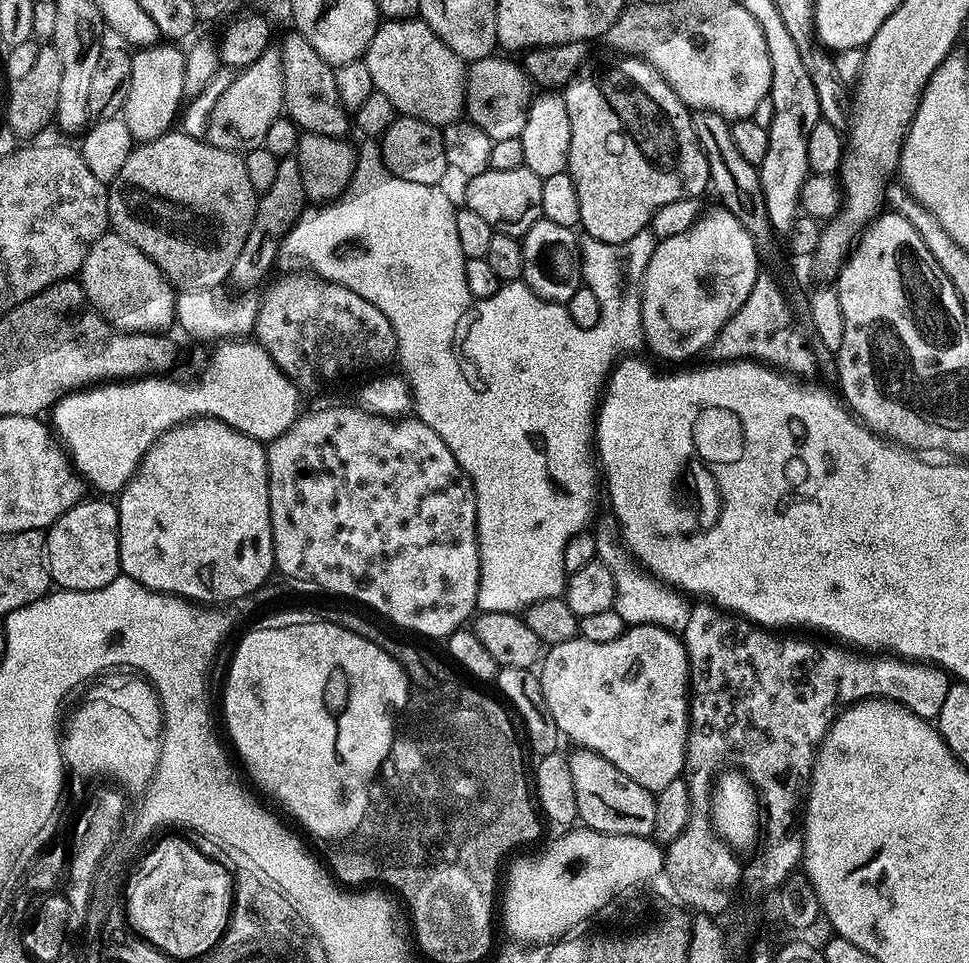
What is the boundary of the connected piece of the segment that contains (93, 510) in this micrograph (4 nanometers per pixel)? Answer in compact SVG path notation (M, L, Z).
M85 499L64 512L47 529L44 554L48 575L57 589L69 592L89 592L110 586L122 574L120 571L120 510L111 499Z

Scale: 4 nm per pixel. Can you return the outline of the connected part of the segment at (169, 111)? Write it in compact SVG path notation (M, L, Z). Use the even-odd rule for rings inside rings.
M155 42L147 46L140 46L132 52L130 66L130 90L126 94L126 102L122 119L130 130L133 141L143 142L164 136L173 127L176 115L180 112L180 103L186 100L184 95L184 58L185 53L179 52L177 45L172 42Z

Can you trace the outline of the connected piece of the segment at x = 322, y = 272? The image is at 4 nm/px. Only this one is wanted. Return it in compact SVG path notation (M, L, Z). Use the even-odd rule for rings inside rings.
M364 142L364 145L359 145L358 148L356 174L352 178L352 185L341 194L339 200L325 203L323 206L305 207L304 213L296 219L295 226L283 237L282 252L284 256L293 256L294 259L309 264L316 271L313 273L317 277L341 284L354 294L366 298L374 306L378 306L378 310L386 314L390 326L394 326L398 360L404 363L402 372L410 381L415 415L426 426L430 426L430 430L434 430L434 434L438 434L438 438L442 438L446 446L450 446L450 454L454 454L458 466L470 478L476 495L476 536L480 539L480 589L476 599L477 609L480 612L516 612L539 600L555 596L563 597L566 587L564 571L566 542L570 542L570 538L574 538L589 527L588 519L592 516L592 503L596 500L598 468L594 463L594 413L597 411L598 401L610 375L610 369L620 354L622 342L617 336L609 338L606 330L579 328L574 318L570 318L565 305L542 299L523 282L504 282L490 298L485 300L473 298L470 286L466 286L465 258L462 246L458 246L458 229L454 226L456 208L442 189L443 187L435 184L406 182L406 178L398 178L384 164L379 143ZM344 240L348 240L352 248L360 248L360 240L364 240L364 244L368 244L368 256L352 256L352 260L336 260L336 256L332 256L332 248L336 248L336 244L344 244Z

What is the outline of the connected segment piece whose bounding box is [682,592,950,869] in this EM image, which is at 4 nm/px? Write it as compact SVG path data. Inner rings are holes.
M699 592L697 600L691 607L690 622L686 622L686 630L682 634L684 649L688 652L690 665L690 731L688 734L688 759L686 761L687 771L693 772L700 780L711 781L717 774L725 770L739 770L746 777L748 784L754 789L755 795L762 801L762 808L768 811L768 828L772 832L781 832L779 842L784 846L784 856L788 856L788 864L784 868L795 869L798 857L802 852L802 844L799 839L788 836L792 832L792 823L797 823L798 813L805 803L808 795L808 785L812 778L812 765L816 762L816 752L820 744L825 740L829 729L838 716L849 706L860 703L861 700L892 700L903 708L908 708L916 716L929 722L935 721L942 710L942 702L946 702L948 685L950 683L949 673L935 667L925 666L932 656L908 656L896 652L896 648L880 648L878 646L862 646L860 640L847 640L838 638L836 632L820 629L820 624L763 624L757 622L756 616L741 614L740 608L729 608L720 604L720 600L708 598L708 592Z

